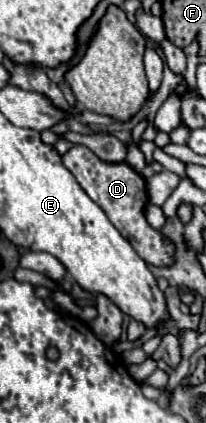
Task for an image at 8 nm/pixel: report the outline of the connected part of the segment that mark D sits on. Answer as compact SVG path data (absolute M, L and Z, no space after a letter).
M74 145L64 157L64 167L76 177L78 185L84 189L84 193L102 207L110 223L120 231L120 235L134 245L134 251L146 259L152 265L170 265L172 259L172 245L156 231L152 229L144 219L144 205L148 203L144 179L128 165L128 163L104 163L100 161L88 147Z

